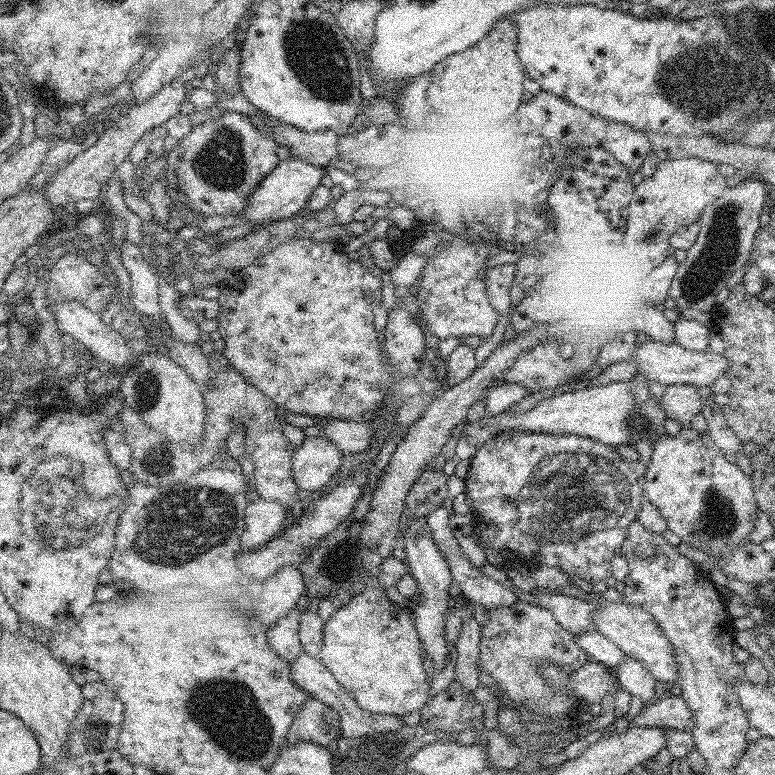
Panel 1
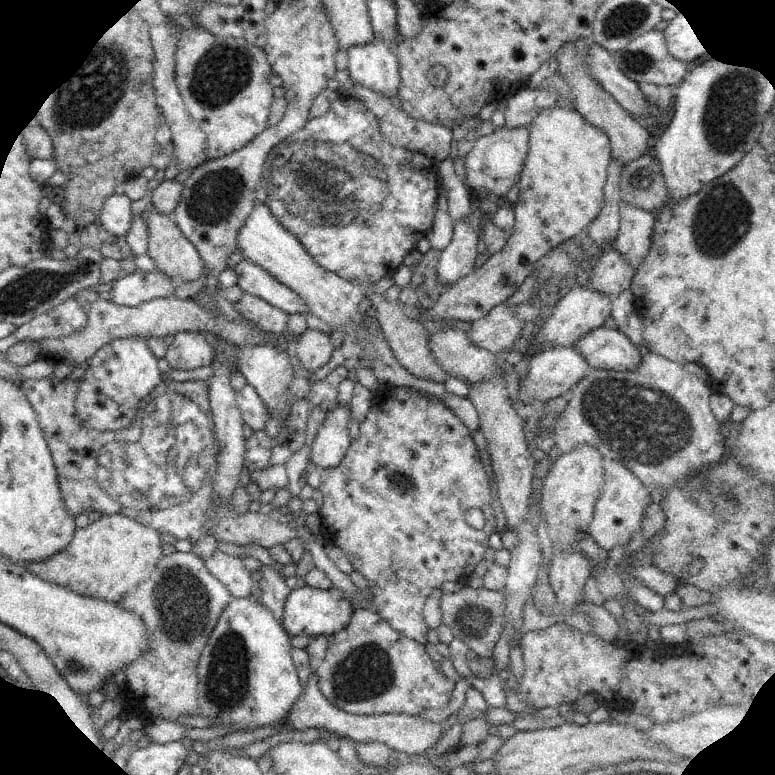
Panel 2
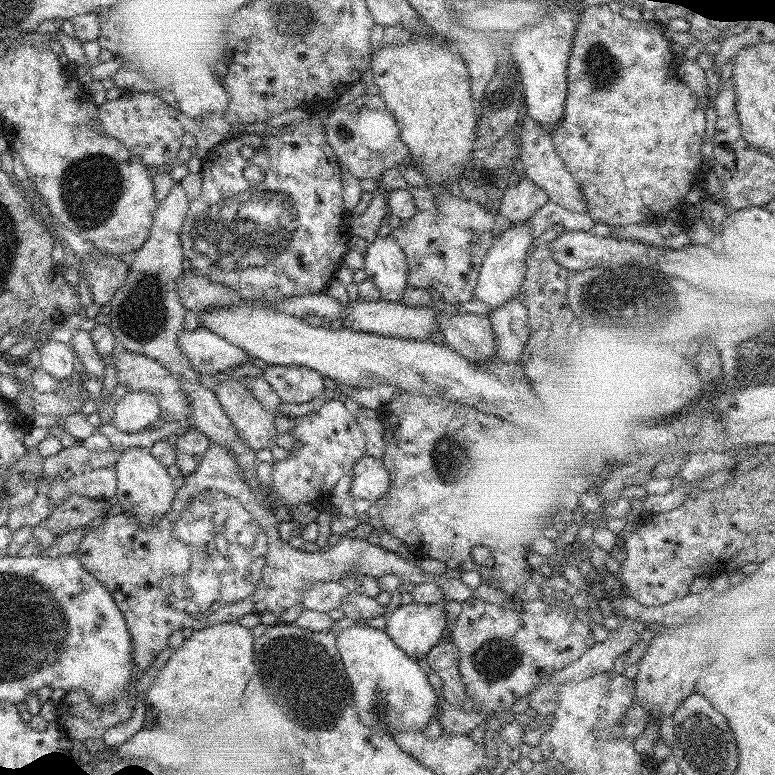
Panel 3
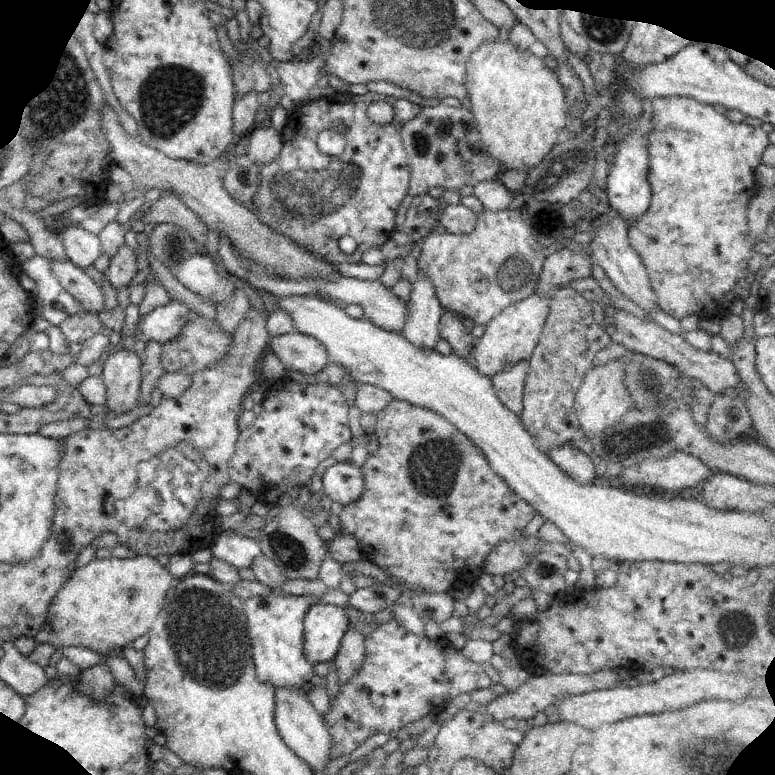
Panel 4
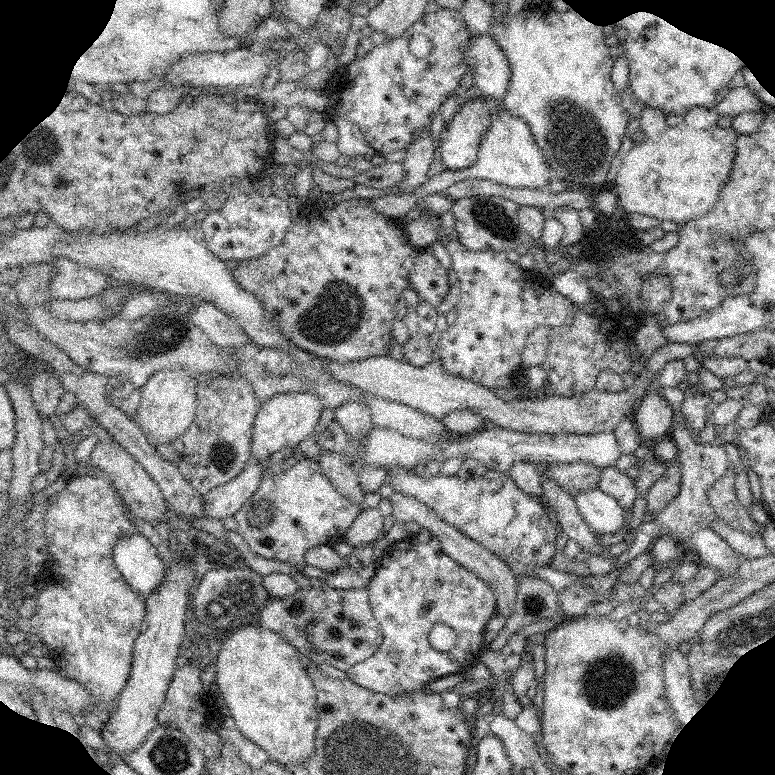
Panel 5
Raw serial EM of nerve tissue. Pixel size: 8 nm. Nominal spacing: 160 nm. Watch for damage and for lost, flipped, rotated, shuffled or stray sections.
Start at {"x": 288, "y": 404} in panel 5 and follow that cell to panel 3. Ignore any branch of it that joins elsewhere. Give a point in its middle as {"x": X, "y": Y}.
{"x": 500, "y": 276}

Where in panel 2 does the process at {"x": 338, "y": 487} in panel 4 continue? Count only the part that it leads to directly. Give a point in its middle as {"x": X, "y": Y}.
{"x": 331, "y": 441}

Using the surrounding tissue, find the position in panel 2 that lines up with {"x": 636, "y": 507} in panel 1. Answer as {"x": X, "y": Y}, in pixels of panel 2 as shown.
{"x": 275, "y": 136}

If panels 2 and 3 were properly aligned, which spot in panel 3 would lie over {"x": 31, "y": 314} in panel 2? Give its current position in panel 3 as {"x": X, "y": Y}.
{"x": 39, "y": 492}

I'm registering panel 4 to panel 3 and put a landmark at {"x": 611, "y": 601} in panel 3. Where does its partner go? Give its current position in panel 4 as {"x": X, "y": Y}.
{"x": 530, "y": 661}

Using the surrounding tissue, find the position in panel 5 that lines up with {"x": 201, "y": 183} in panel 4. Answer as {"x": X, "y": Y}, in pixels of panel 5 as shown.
{"x": 575, "y": 590}

